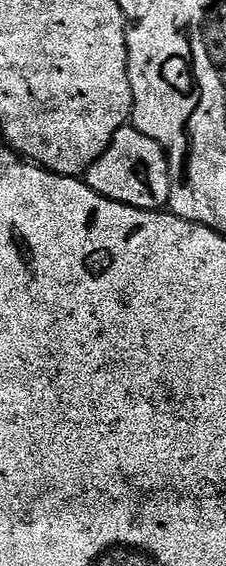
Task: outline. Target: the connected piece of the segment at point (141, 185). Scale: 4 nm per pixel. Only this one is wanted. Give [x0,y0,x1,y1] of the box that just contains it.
[85,124,171,211]

